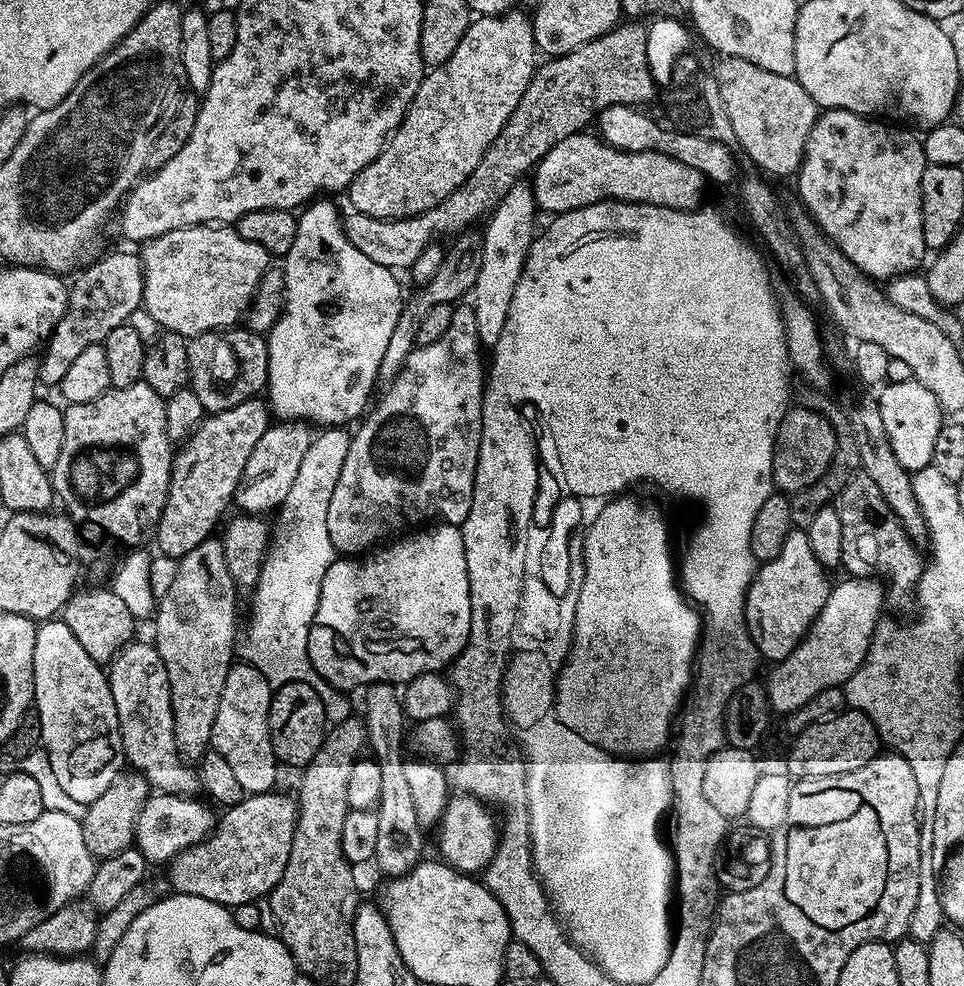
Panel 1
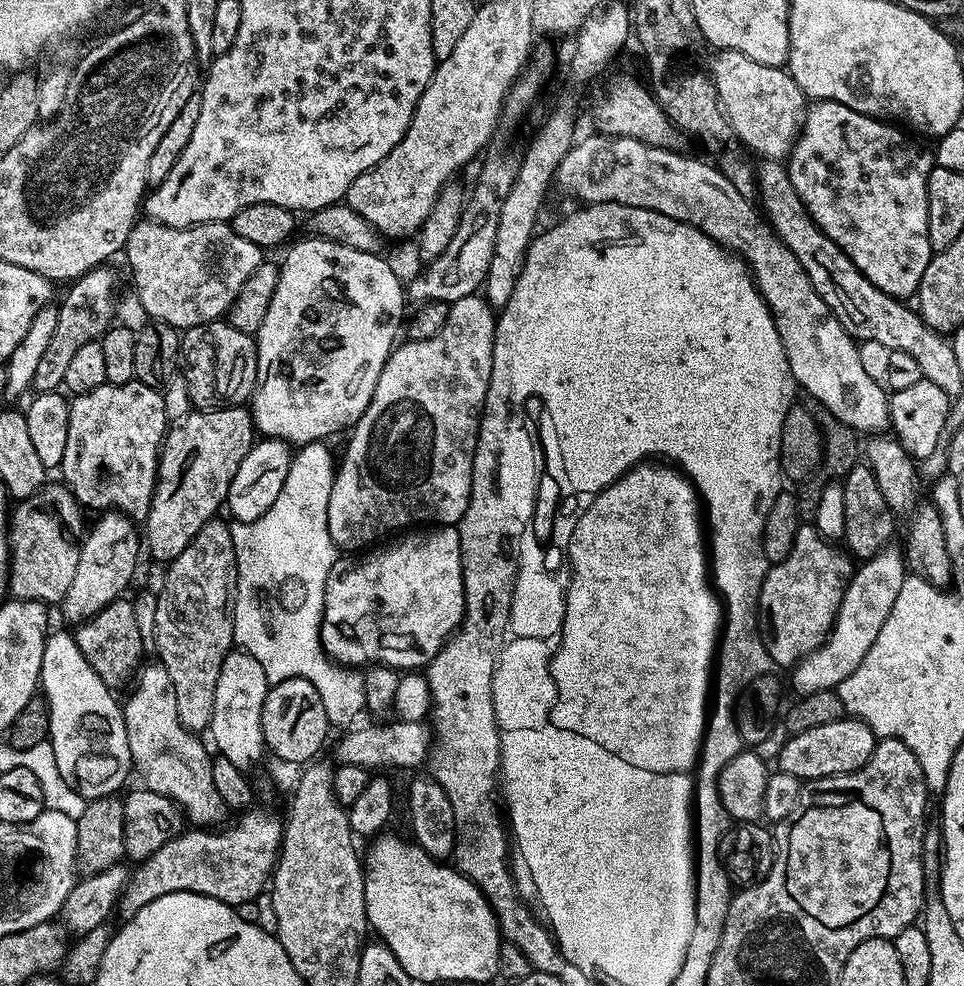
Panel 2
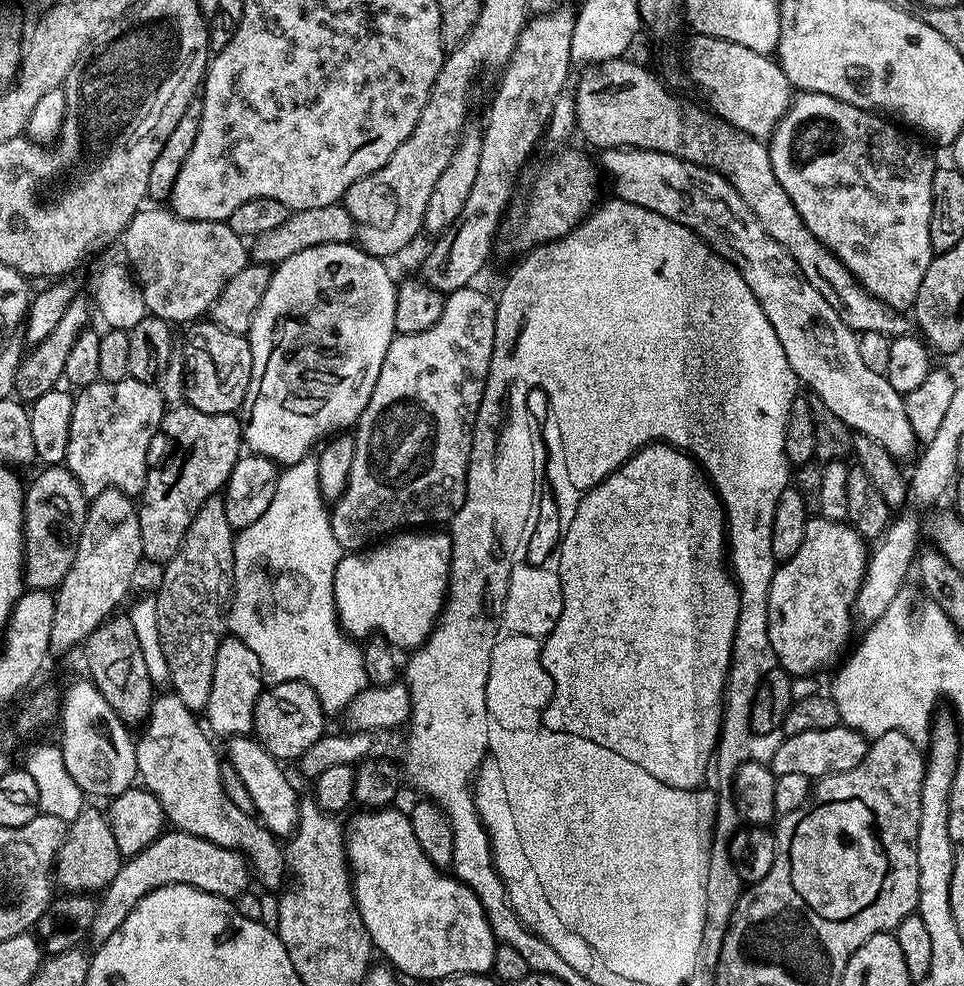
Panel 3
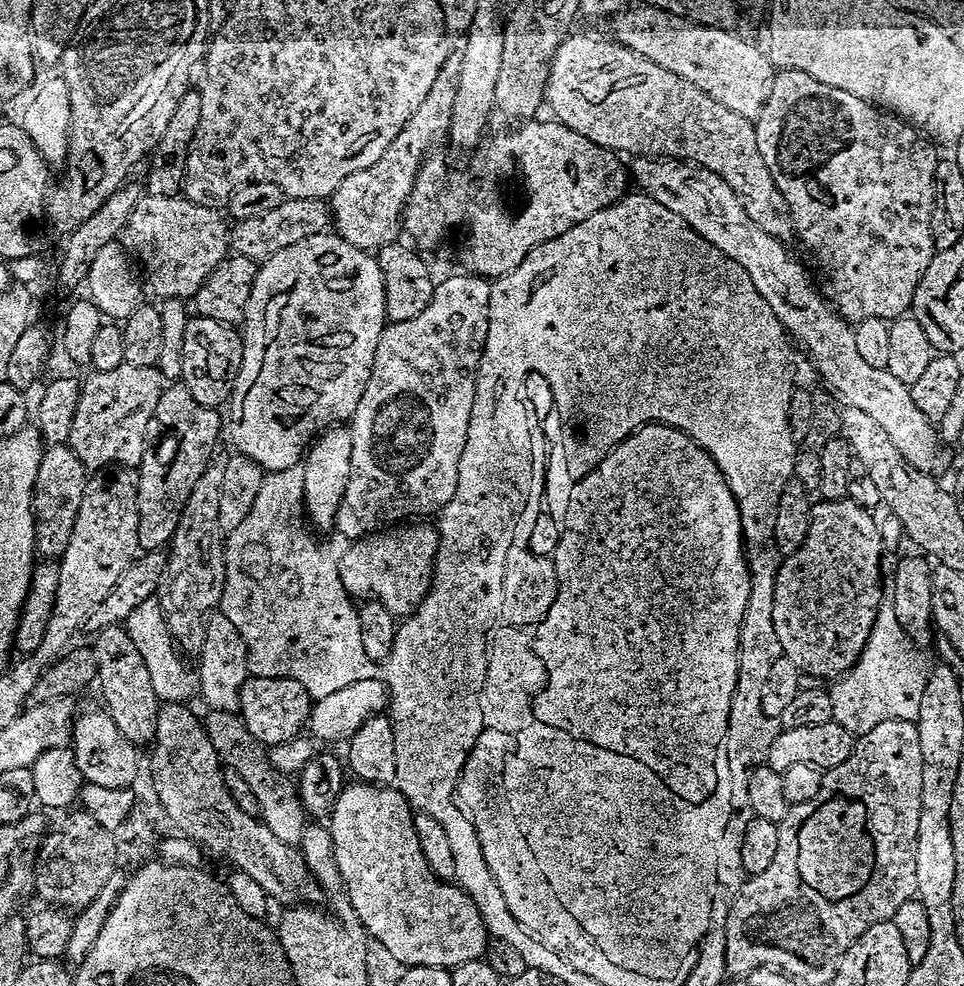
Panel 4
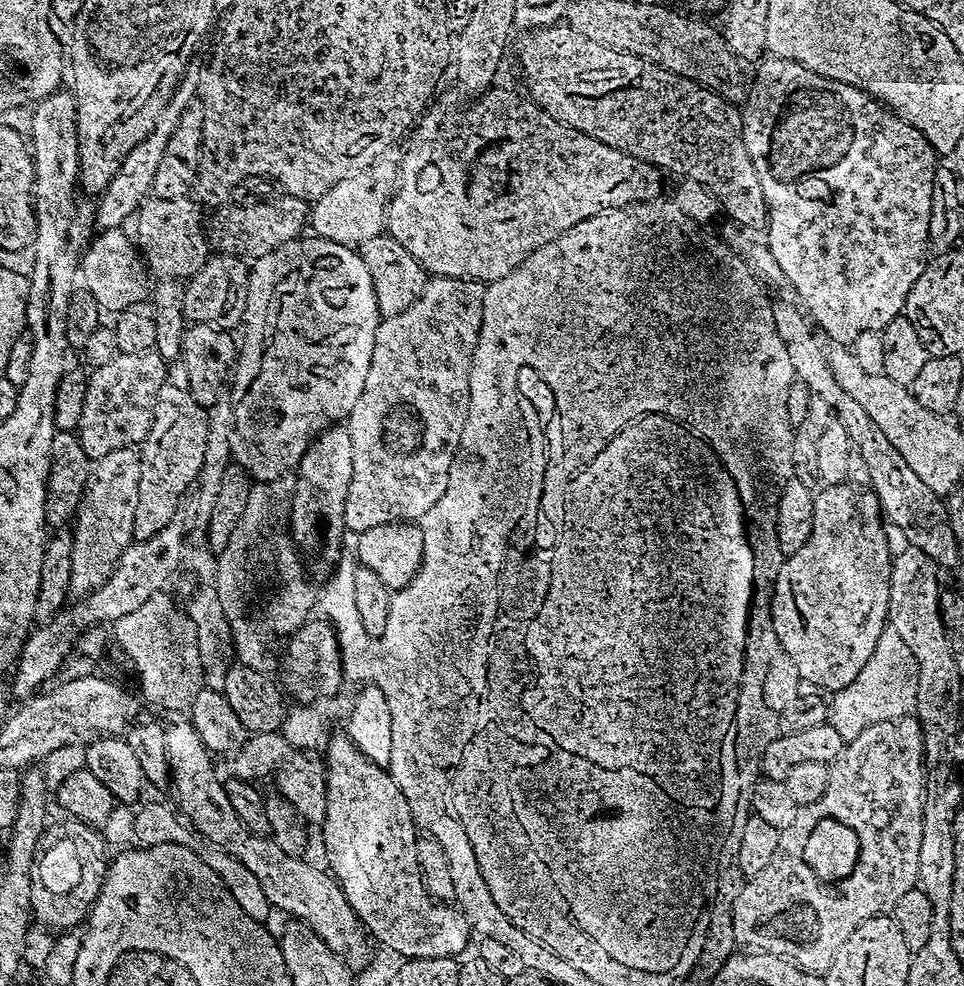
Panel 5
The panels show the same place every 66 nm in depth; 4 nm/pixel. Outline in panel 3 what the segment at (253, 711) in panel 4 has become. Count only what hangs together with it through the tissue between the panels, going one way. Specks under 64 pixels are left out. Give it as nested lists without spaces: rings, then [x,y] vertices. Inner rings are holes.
[[[291,680],[265,687],[261,691],[254,706],[252,732],[275,760],[296,762],[304,751],[310,750],[310,746],[325,734],[324,719],[326,713],[314,689],[301,680]]]

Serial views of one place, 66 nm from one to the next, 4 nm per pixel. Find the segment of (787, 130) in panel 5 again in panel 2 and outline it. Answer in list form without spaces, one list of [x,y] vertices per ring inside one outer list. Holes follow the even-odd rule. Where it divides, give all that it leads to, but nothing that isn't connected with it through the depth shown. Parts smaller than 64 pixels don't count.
[[[817,100],[807,105],[803,121],[796,141],[792,143],[792,149],[786,157],[786,167],[790,182],[794,182],[794,190],[798,190],[798,198],[806,206],[806,210],[812,216],[812,220],[826,233],[836,245],[844,249],[844,253],[858,266],[860,273],[870,281],[878,290],[882,290],[888,296],[897,298],[915,297],[917,295],[922,274],[926,274],[926,266],[930,266],[933,258],[933,250],[928,237],[928,199],[926,198],[926,182],[930,178],[930,170],[934,166],[934,156],[931,151],[923,152],[912,140],[907,140],[902,133],[891,123],[875,116],[867,116],[858,110],[850,110],[850,106],[842,106],[833,100]]]

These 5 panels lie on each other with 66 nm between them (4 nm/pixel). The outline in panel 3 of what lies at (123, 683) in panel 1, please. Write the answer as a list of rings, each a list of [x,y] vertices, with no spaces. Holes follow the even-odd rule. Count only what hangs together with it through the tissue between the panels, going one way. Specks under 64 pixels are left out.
[[[175,694],[155,697],[151,715],[146,721],[148,732],[142,733],[136,740],[139,779],[143,787],[158,798],[167,823],[173,829],[209,840],[223,848],[233,848],[248,861],[255,879],[257,876],[266,887],[279,889],[286,880],[285,849],[255,815],[238,810],[238,806],[226,798],[220,777],[221,757],[216,757],[216,748],[208,741],[209,733],[202,724],[200,729],[196,719]]]

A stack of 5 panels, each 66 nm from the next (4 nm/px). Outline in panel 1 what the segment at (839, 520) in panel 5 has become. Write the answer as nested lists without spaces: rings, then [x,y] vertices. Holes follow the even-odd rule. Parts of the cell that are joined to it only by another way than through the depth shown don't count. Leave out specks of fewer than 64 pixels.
[[[793,530],[786,534],[778,558],[763,561],[753,576],[744,614],[748,623],[748,633],[754,638],[756,649],[765,661],[785,660],[800,645],[810,625],[816,621],[830,591],[829,573],[814,558],[810,550],[807,531]]]

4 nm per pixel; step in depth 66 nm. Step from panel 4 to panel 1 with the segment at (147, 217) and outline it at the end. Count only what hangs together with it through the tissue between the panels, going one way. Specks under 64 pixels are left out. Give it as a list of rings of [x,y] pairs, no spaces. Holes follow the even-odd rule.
[[[196,224],[192,228],[170,230],[158,238],[147,241],[138,255],[144,267],[143,311],[166,332],[191,338],[207,332],[219,332],[239,325],[245,319],[254,290],[262,274],[270,267],[270,257],[262,246],[246,242],[232,226]]]

